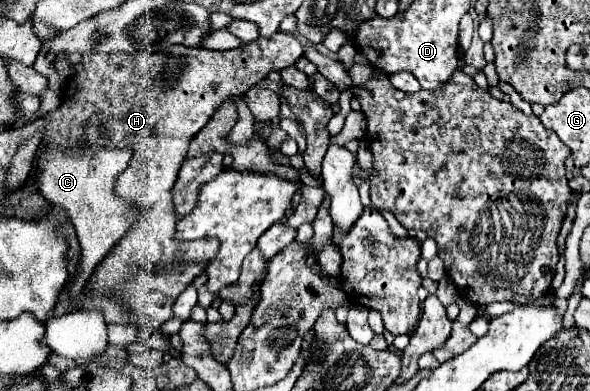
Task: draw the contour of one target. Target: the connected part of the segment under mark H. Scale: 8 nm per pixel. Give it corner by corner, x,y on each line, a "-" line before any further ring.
275,32
271,38
257,38
253,42
243,44
241,48
225,52
187,46
171,46
167,52
157,54
89,52
83,54
81,64
85,66
85,70
71,80
65,102
45,116
45,148
57,148
59,138
95,138
97,148
111,146
133,150
129,166
117,176
115,194
135,208
137,220
133,222
133,228
125,232
119,244
99,262
87,288
91,292
99,292
103,296
121,300
123,308
129,308
131,316
147,316
147,332
157,330
157,316
173,316
173,302
177,300
177,296
217,256
217,238
201,238
193,242
177,242
173,238
175,216
171,212
171,188
175,184
177,170
181,168
181,162
187,156
187,148
193,134
197,134
209,122
219,104
233,96
243,96
251,86
267,78
269,72
293,66
299,56
299,40
285,32

